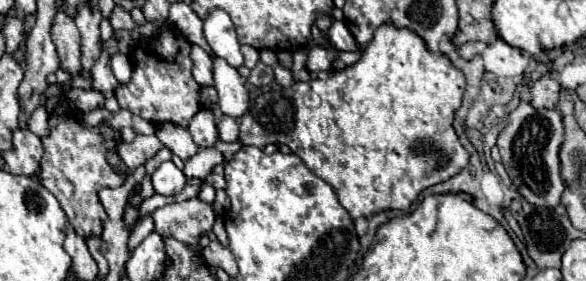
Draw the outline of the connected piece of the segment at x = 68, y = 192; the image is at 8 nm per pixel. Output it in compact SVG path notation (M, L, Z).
M63 113L49 117L49 135L41 137L41 141L45 147L39 173L41 183L57 197L77 235L81 235L83 239L101 235L107 213L103 205L97 201L97 193L103 187L121 187L127 179L125 173L119 173L109 165L109 151L103 145L103 141L121 143L121 133L113 129L107 121L101 121L95 127L83 127L77 119L71 117L71 113Z

